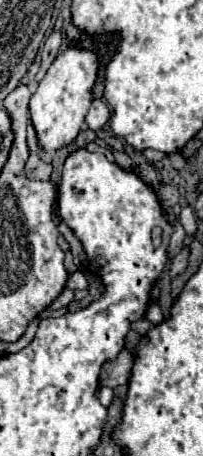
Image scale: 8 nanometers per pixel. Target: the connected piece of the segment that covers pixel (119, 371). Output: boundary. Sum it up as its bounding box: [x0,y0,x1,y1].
[99,350,133,388]

